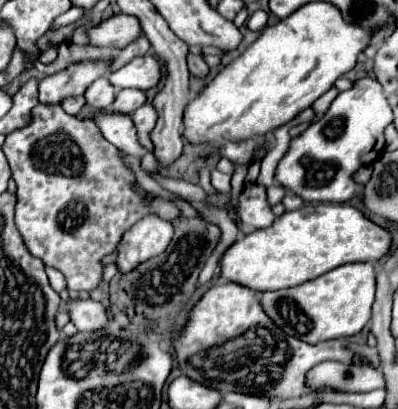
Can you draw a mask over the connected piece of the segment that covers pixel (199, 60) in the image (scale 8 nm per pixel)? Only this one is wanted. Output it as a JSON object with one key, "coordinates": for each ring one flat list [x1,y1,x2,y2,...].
{"coordinates":[[187,55,187,65,189,65,189,71,191,71,191,75,195,75,197,79,205,79,207,75,209,75,209,67,207,67,207,63,203,61,203,57,201,55]]}

